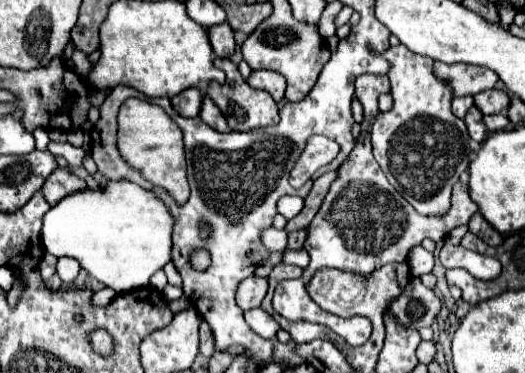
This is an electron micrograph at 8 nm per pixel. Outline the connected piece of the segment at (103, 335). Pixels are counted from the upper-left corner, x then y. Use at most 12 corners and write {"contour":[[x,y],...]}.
{"contour":[[92,332],[92,346],[98,354],[112,354],[108,332]]}

